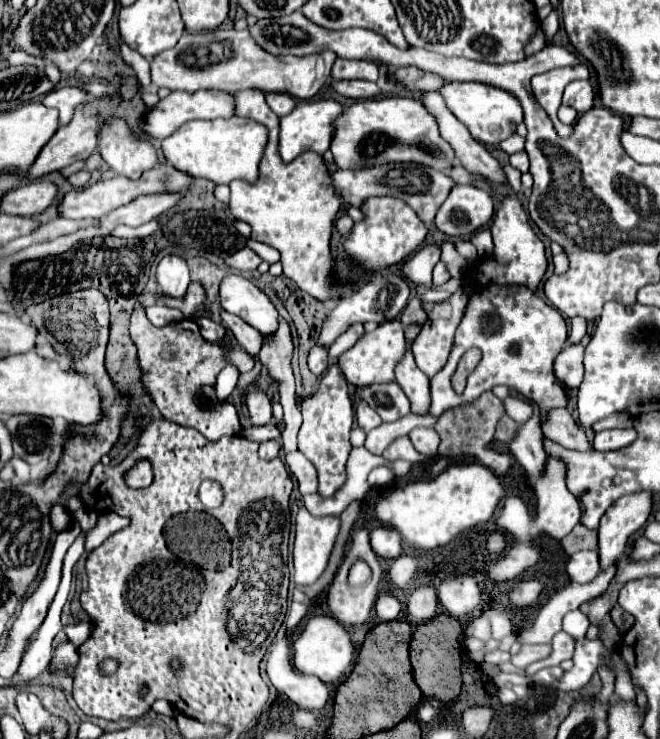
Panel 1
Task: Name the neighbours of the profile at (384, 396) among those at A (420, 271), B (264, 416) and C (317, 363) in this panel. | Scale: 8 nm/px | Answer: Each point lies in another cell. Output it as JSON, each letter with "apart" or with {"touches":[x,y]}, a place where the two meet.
{"A":"apart","B":"apart","C":"apart"}

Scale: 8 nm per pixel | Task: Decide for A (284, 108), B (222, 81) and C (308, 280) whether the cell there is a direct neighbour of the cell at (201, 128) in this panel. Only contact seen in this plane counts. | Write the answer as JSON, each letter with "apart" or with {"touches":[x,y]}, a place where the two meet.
{"A":"apart","B":"apart","C":{"touches":[264,148]}}

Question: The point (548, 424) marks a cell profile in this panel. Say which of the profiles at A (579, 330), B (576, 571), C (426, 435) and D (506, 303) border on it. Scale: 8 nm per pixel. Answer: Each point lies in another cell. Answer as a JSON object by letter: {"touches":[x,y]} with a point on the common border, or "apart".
{"A":"apart","B":"apart","C":"apart","D":{"touches":[552,409]}}

